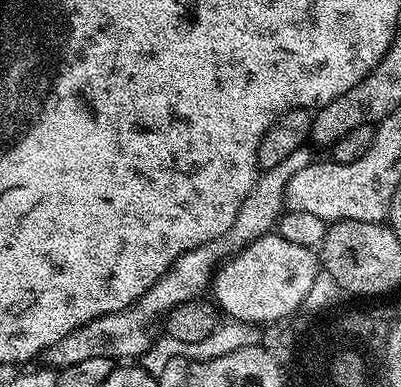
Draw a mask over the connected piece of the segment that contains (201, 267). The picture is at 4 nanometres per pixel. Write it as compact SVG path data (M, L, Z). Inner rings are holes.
M304 147L293 151L278 167L269 167L262 170L256 176L255 186L245 195L245 203L241 203L241 211L237 211L237 219L233 219L233 227L225 231L216 241L205 243L196 249L185 251L176 261L129 307L125 307L116 313L101 315L65 335L61 340L53 343L45 353L50 364L55 367L62 367L69 363L78 363L81 359L90 357L109 357L112 359L137 359L146 353L151 342L156 340L157 330L166 317L167 312L173 307L193 301L204 296L205 290L213 280L213 274L217 266L224 259L236 254L244 246L272 232L277 220L285 209L285 196L289 179L301 167L312 164L312 150ZM156 329L156 333L155 333Z

